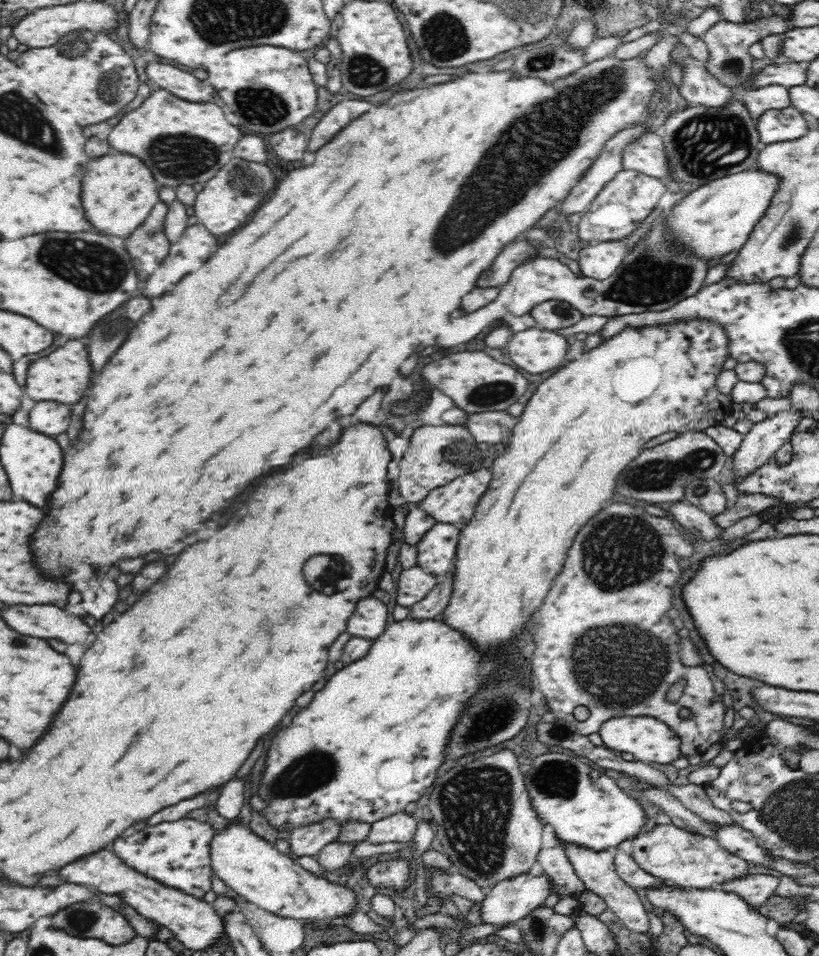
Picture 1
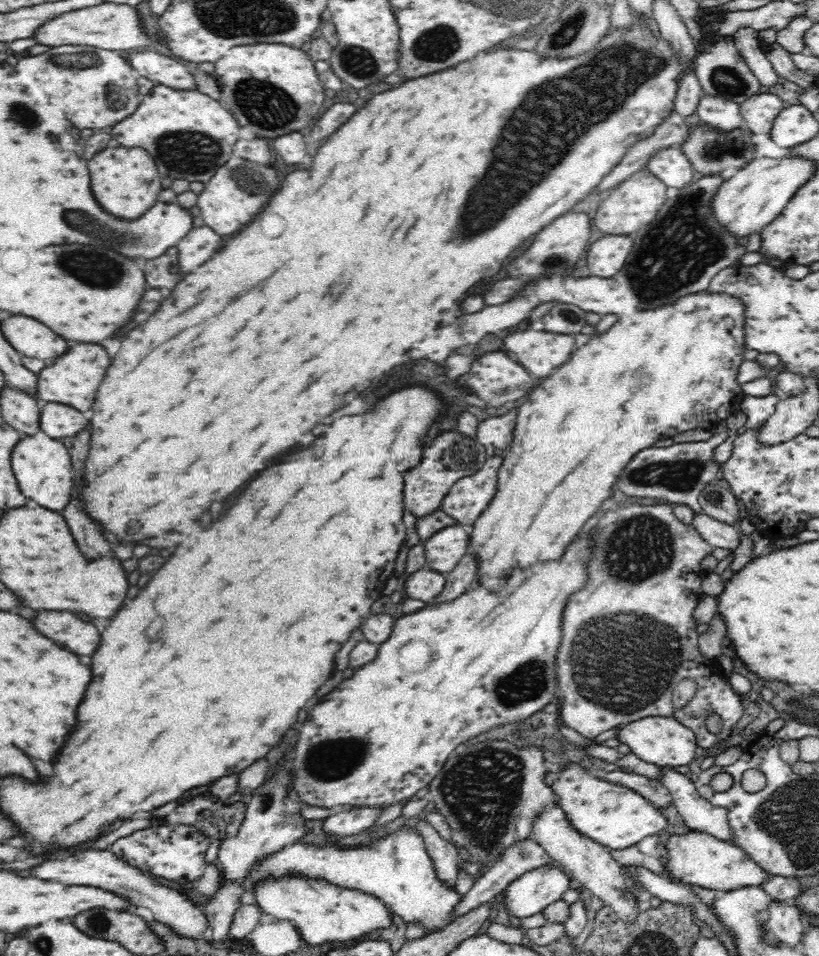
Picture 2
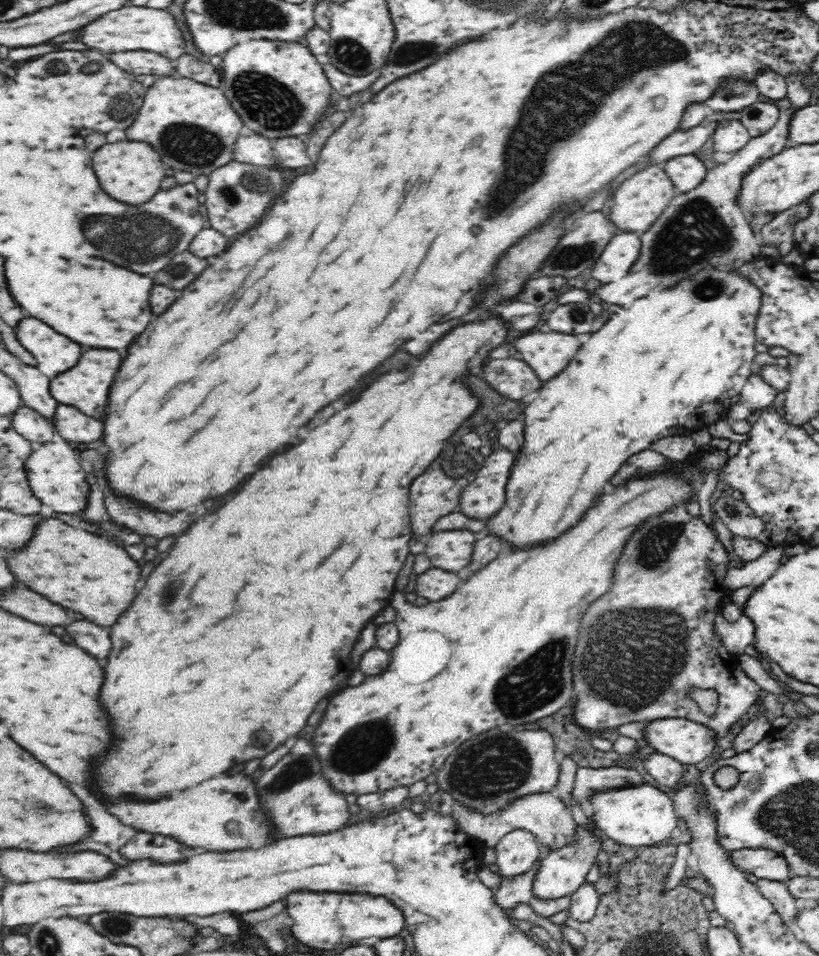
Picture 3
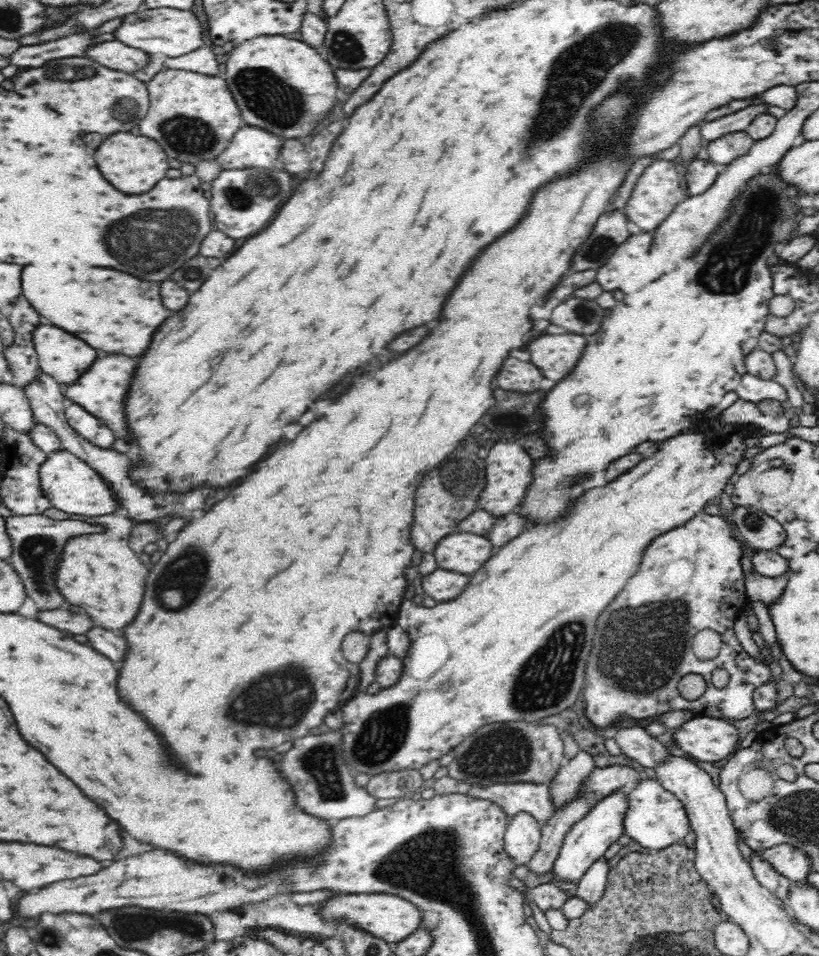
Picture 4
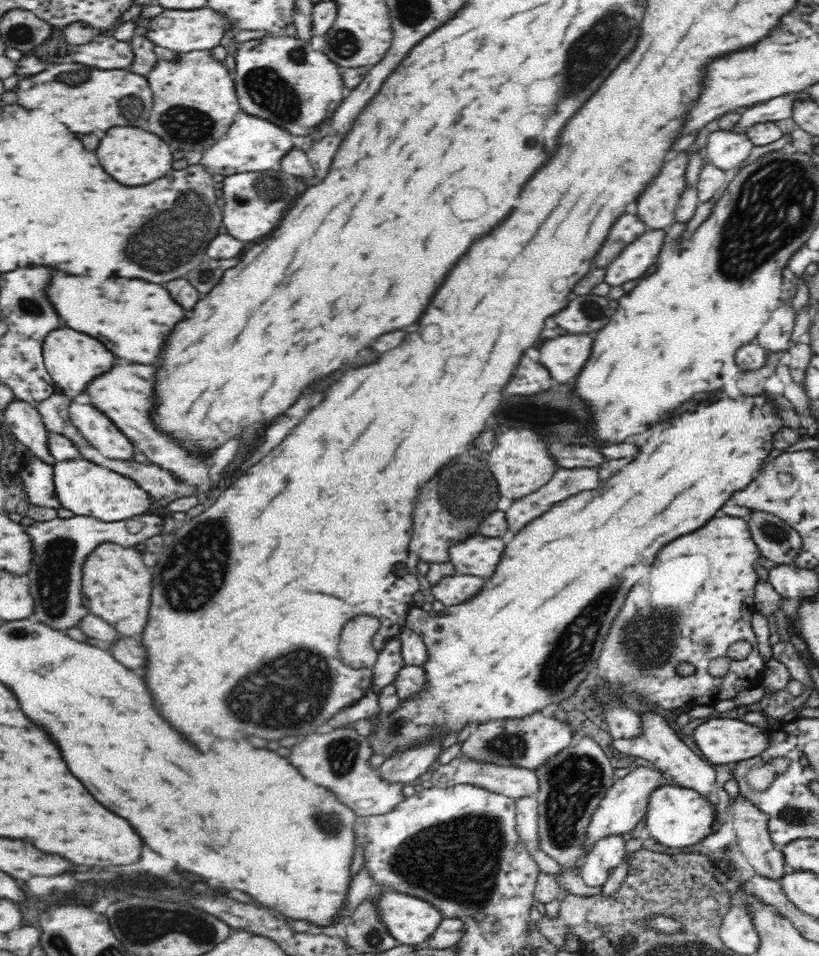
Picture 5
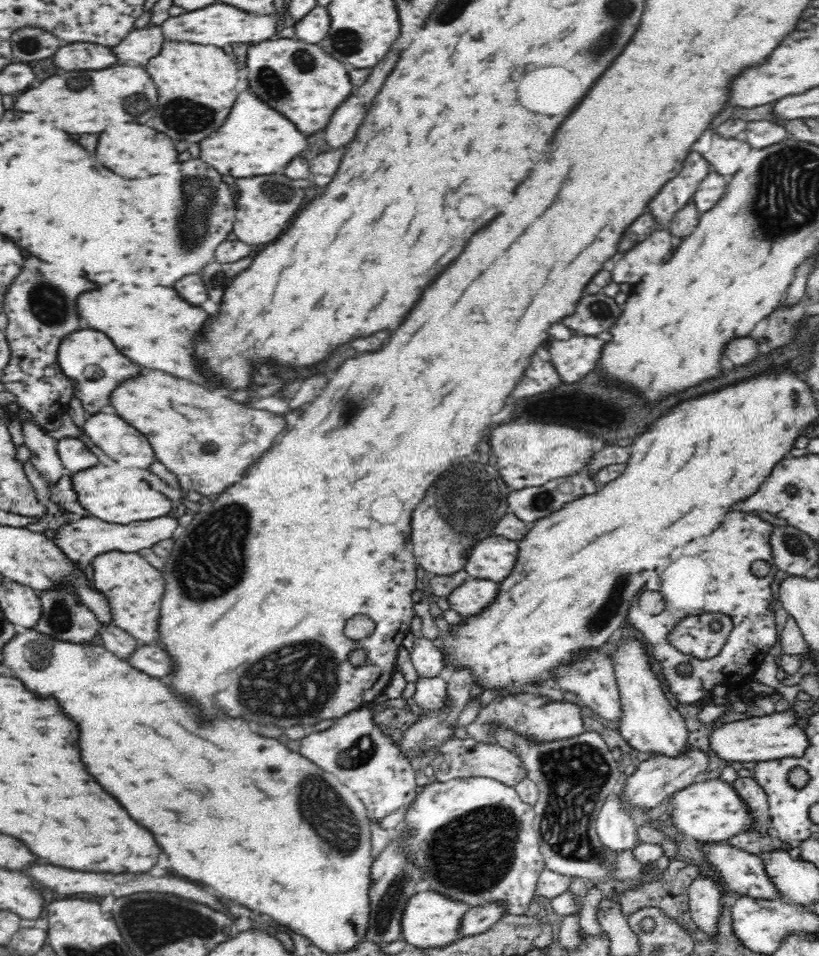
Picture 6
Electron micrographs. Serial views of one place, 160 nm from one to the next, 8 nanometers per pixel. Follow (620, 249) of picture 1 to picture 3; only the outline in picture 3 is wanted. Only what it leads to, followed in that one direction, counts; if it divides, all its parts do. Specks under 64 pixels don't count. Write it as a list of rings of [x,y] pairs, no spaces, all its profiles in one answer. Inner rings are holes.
[[[626,231],[610,240],[600,260],[594,264],[591,275],[602,284],[614,282],[618,276],[626,274],[640,257],[642,241],[640,234]]]

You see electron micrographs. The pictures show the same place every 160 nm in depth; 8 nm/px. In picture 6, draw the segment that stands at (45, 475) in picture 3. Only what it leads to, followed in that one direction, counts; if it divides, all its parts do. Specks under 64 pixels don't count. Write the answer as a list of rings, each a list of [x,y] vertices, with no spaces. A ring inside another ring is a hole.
[[[99,465],[72,474],[72,487],[78,493],[78,501],[90,512],[91,516],[102,521],[127,525],[130,522],[151,521],[170,516],[174,509],[172,502],[162,492],[154,490],[148,480],[138,480],[134,472],[118,472],[110,466]]]

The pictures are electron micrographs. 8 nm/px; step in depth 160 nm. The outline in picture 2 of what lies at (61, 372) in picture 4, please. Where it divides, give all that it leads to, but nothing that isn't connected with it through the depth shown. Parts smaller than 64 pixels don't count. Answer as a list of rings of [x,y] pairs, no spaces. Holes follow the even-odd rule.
[[[13,315],[2,320],[2,332],[21,355],[49,363],[68,352],[68,342],[64,338],[28,316]]]

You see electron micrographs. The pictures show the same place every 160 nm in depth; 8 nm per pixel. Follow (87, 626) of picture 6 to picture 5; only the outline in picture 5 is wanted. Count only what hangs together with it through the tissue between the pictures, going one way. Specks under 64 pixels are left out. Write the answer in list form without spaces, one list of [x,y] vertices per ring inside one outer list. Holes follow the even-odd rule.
[[[74,515],[70,518],[56,517],[48,522],[35,522],[27,526],[26,530],[35,546],[35,561],[32,562],[32,570],[25,577],[29,593],[35,599],[35,610],[29,617],[30,622],[39,622],[48,628],[64,632],[70,628],[80,629],[84,618],[90,614],[90,610],[82,604],[82,580],[88,556],[106,542],[124,548],[142,549],[146,540],[164,532],[164,518],[140,515],[120,522],[104,522],[93,516]]]

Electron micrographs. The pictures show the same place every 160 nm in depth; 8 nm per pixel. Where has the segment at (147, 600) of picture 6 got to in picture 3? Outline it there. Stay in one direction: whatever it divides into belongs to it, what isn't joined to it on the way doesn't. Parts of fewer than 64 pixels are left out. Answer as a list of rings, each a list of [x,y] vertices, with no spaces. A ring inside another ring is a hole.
[[[46,518],[22,552],[6,556],[16,580],[28,584],[26,588],[36,590],[64,608],[84,614],[86,620],[100,626],[116,624],[138,594],[136,582],[140,580],[140,566],[128,556],[124,546],[118,542],[110,546],[100,534],[68,526],[57,518]],[[96,614],[98,620],[94,620]]]

